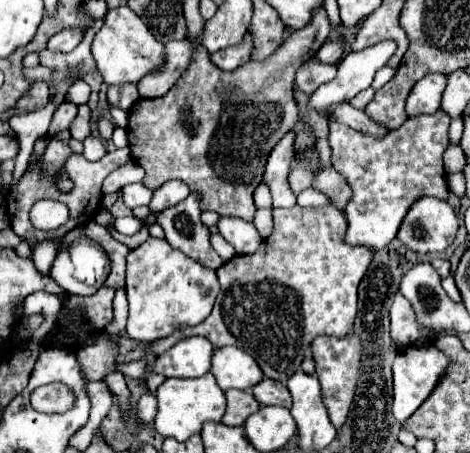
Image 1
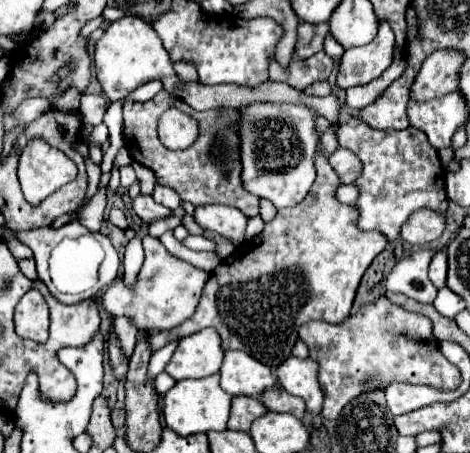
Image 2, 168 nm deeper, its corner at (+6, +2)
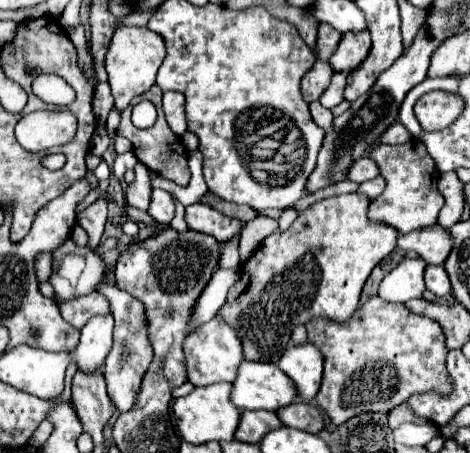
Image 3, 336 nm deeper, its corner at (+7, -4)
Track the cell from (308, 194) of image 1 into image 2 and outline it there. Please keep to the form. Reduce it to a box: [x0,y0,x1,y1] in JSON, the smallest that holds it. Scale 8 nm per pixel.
[335,184,357,204]

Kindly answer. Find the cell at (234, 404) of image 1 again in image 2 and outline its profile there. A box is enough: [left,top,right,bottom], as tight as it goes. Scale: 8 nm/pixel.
[229,396,267,432]

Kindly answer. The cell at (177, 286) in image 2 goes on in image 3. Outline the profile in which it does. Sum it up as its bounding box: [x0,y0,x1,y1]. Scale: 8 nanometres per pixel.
[58,292,110,328]

